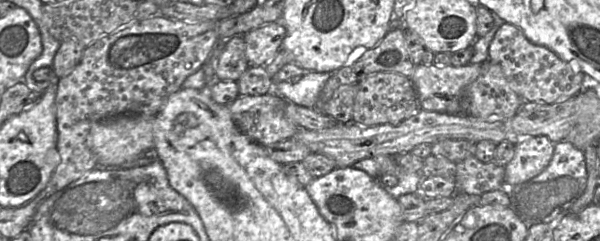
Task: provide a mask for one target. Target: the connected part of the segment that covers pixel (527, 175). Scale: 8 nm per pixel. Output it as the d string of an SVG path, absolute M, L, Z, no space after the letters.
M532 136L515 146L513 159L505 166L505 186L515 186L539 175L550 163L555 143L546 136Z

